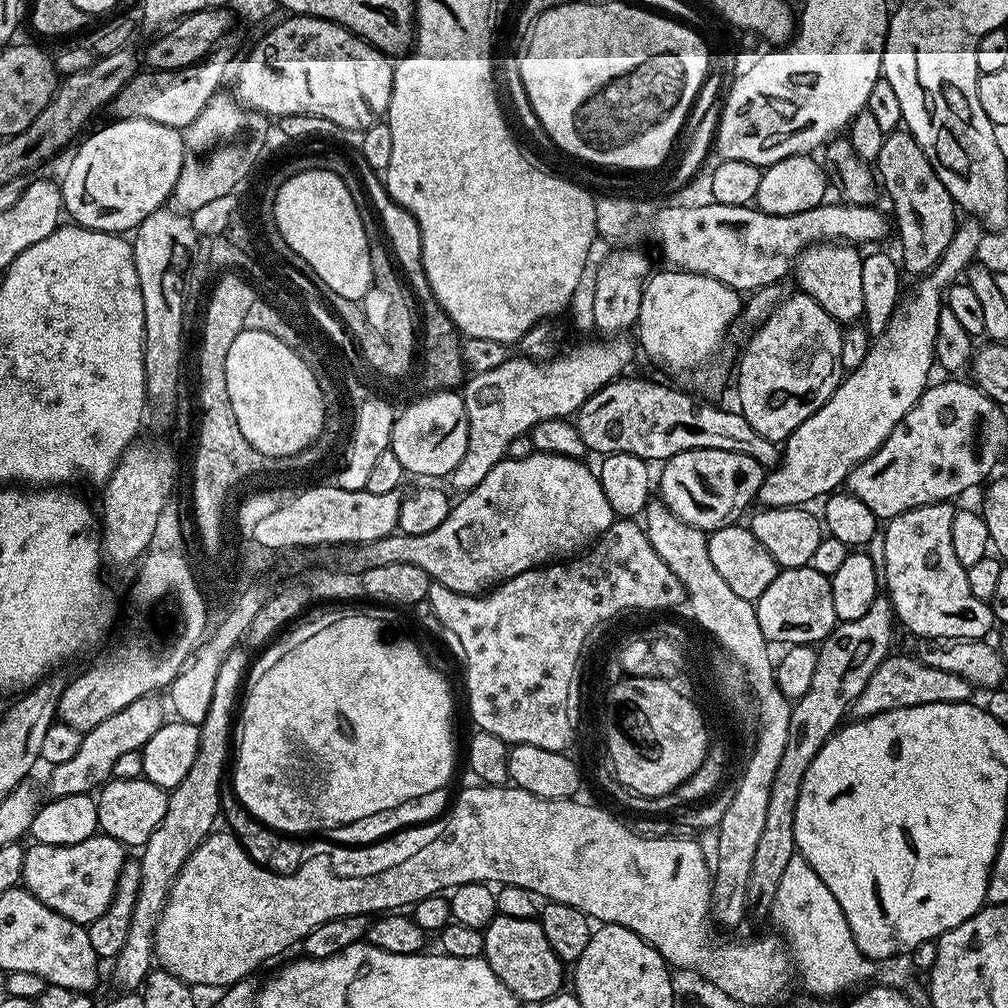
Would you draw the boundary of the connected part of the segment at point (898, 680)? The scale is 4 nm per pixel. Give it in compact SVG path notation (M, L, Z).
M889 654L874 670L870 682L866 682L866 690L858 694L852 704L851 715L856 718L877 716L895 708L909 708L923 704L966 704L973 699L974 685L958 674L950 674L950 670L934 670L934 666L926 666L915 655L896 656Z

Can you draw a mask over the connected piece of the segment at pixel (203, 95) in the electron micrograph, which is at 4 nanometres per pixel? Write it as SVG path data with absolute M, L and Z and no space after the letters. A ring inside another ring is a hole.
M217 46L198 64L188 68L179 68L169 72L159 70L140 70L132 77L132 81L120 91L111 102L111 115L118 120L130 118L146 118L150 122L162 122L162 126L171 128L189 128L202 114L206 102L216 92L221 91L224 75L228 72L228 63L232 60L232 52L225 46Z

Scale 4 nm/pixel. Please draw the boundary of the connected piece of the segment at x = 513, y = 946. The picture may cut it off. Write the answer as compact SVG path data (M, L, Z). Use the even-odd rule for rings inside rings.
M502 915L489 922L484 933L483 959L488 961L490 970L498 974L498 978L517 1001L524 1000L532 1006L539 1006L543 1000L561 995L564 984L565 961L554 954L554 946L550 946L546 938L546 930L542 930L539 919L512 918Z

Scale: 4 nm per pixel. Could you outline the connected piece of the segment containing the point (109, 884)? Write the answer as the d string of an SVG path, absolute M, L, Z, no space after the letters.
M97 834L70 846L33 843L24 848L20 879L29 894L50 910L70 918L75 924L92 924L110 906L118 874L126 859L125 845L114 838Z

